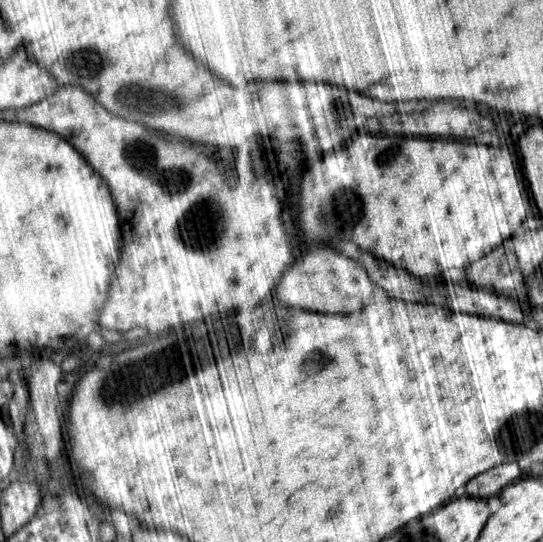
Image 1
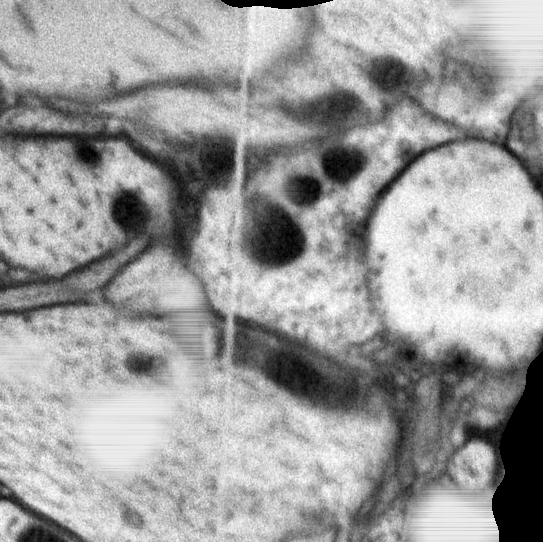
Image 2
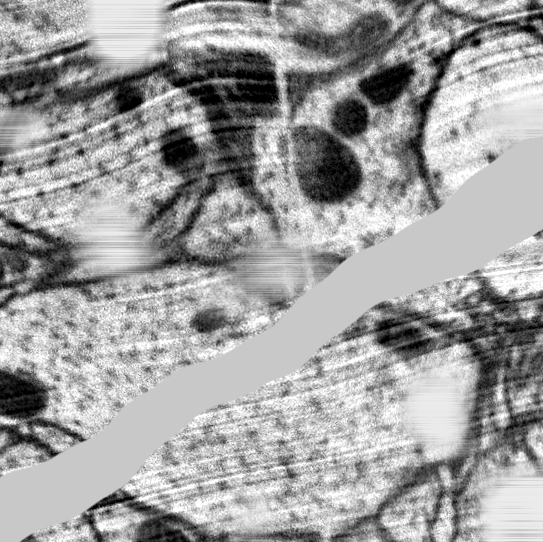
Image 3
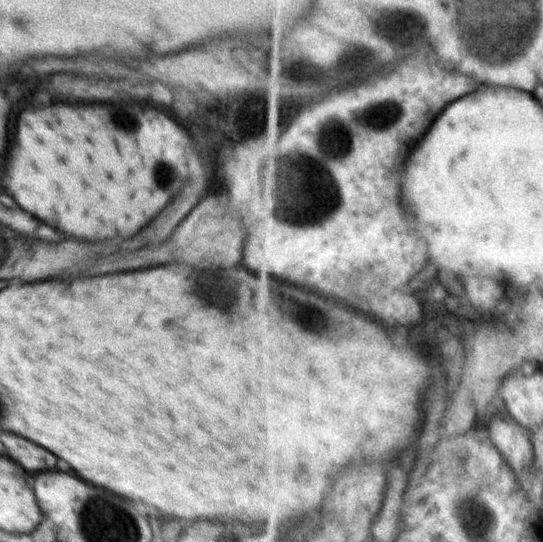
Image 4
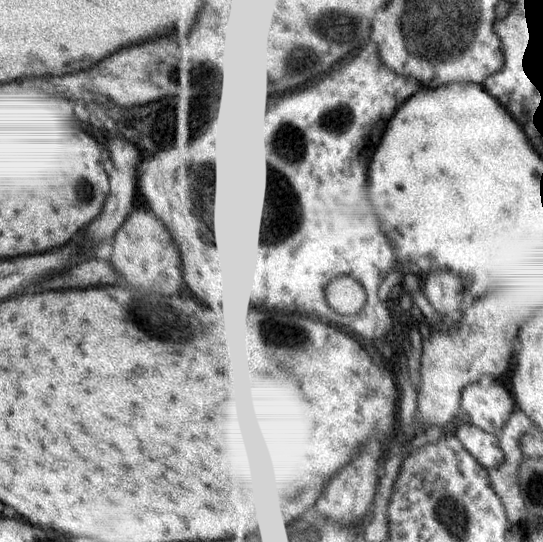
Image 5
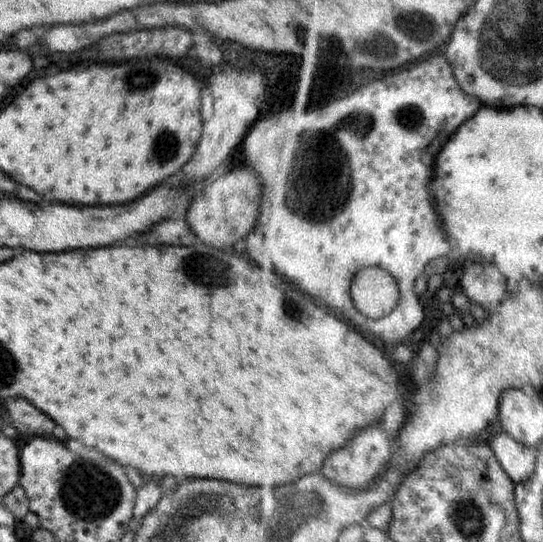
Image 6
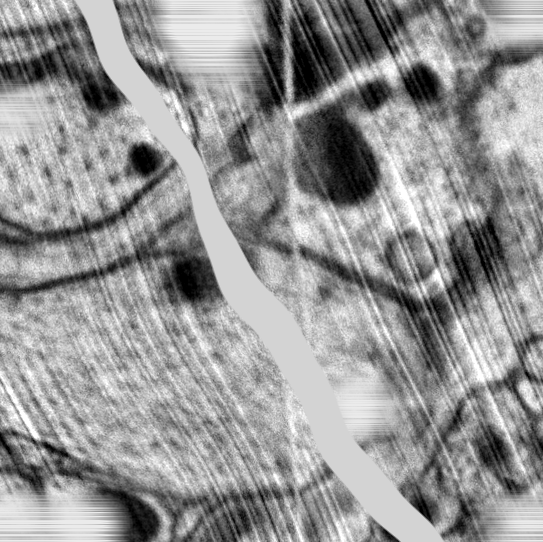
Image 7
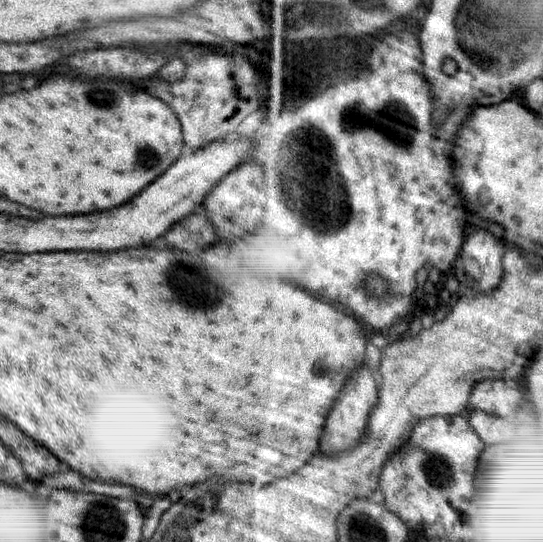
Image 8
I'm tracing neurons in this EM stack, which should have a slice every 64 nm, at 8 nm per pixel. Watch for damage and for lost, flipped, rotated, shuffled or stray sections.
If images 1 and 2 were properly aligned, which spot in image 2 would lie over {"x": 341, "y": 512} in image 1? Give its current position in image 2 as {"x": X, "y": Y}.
{"x": 126, "y": 517}

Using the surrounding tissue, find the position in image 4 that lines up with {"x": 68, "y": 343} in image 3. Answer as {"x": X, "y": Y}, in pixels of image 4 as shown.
{"x": 37, "y": 344}

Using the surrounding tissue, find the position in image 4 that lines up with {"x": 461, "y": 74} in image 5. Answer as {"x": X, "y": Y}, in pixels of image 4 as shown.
{"x": 512, "y": 81}

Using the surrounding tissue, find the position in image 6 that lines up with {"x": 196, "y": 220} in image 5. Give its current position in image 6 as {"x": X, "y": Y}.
{"x": 287, "y": 187}

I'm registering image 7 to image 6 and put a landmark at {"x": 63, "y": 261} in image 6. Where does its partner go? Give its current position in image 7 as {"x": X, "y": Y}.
{"x": 40, "y": 298}

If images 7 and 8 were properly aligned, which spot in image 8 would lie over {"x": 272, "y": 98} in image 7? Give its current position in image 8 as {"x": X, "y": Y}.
{"x": 261, "y": 106}

